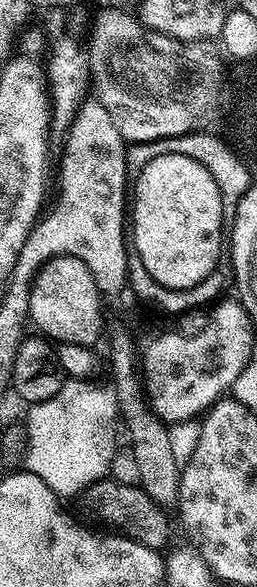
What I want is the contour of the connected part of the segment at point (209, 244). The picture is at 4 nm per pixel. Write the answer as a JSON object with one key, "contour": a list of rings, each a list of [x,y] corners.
{"contour":[[[169,153],[167,155],[159,155],[150,160],[149,163],[143,164],[139,168],[140,171],[136,175],[136,184],[130,187],[130,239],[136,242],[134,253],[142,261],[142,265],[146,265],[149,273],[157,279],[164,287],[173,287],[180,290],[186,287],[194,287],[198,283],[205,282],[208,274],[216,270],[216,262],[219,259],[219,253],[222,250],[222,197],[218,185],[214,181],[214,177],[210,177],[207,167],[204,164],[194,161],[191,155],[178,155]]]}

